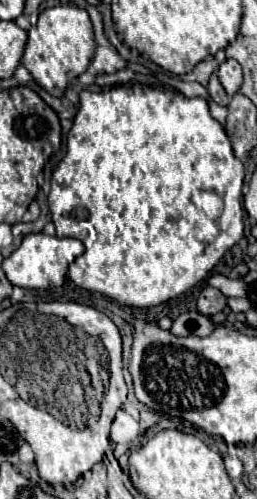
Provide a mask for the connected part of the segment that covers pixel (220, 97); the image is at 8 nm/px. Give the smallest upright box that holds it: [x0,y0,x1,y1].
[208,73,230,105]

